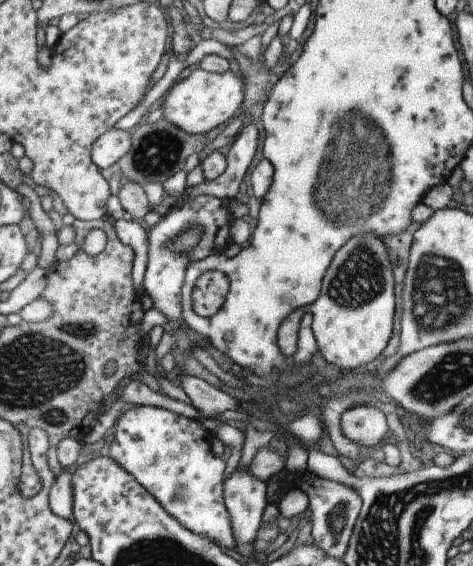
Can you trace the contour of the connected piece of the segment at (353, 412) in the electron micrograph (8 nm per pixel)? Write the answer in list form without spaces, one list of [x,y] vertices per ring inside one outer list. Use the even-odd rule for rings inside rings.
[[[355,407],[341,415],[342,434],[361,446],[377,445],[385,439],[387,423],[385,416],[374,407]]]

